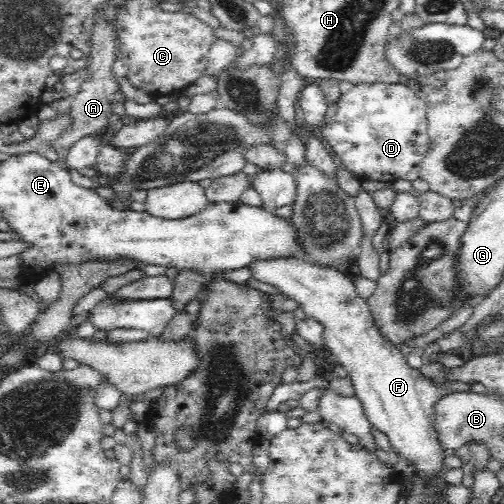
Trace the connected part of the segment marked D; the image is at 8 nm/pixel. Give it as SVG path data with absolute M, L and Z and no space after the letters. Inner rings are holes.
M401 83L358 84L345 92L338 101L336 115L324 122L317 130L319 137L338 164L351 172L360 183L376 181L393 184L397 180L416 181L419 178L420 164L428 153L431 142L428 131L428 107L424 99L416 96L408 85Z

